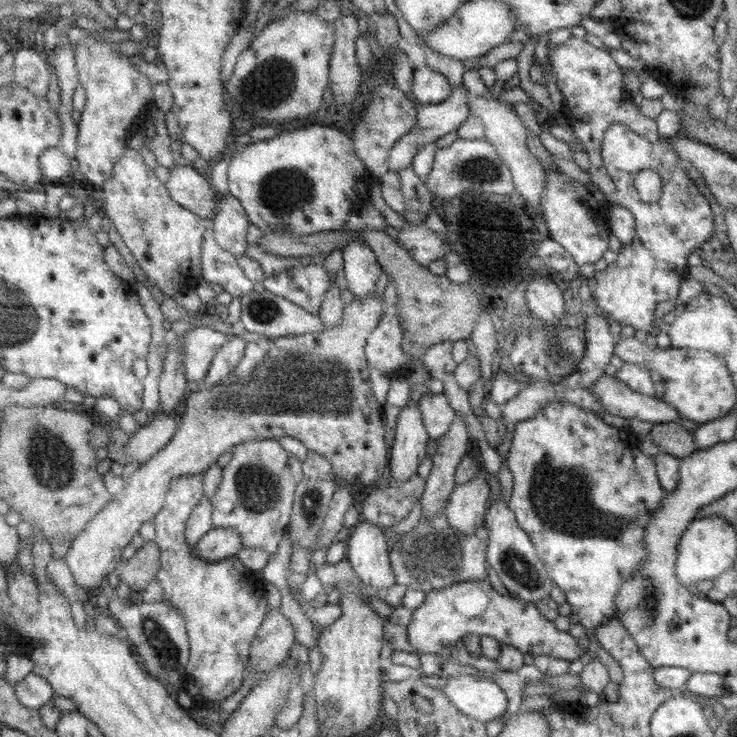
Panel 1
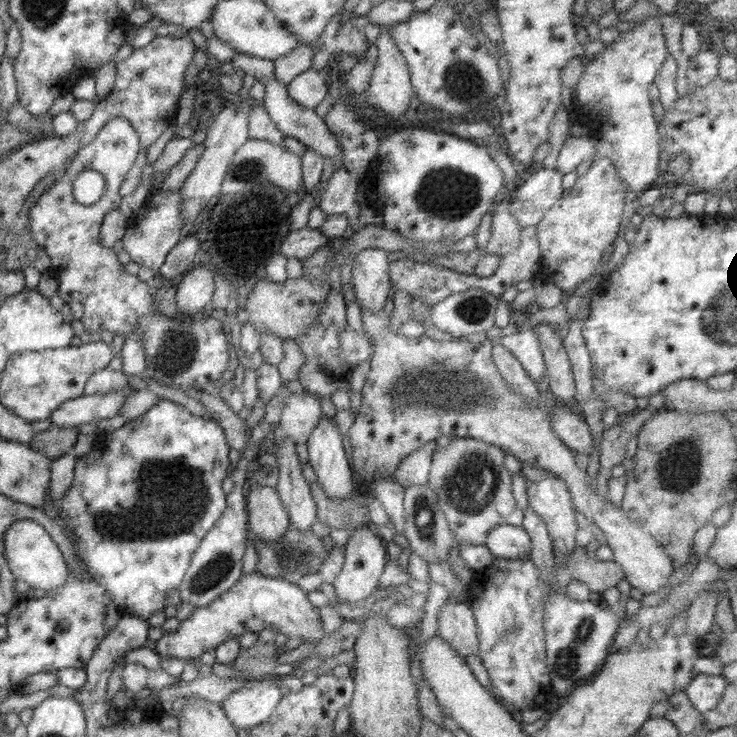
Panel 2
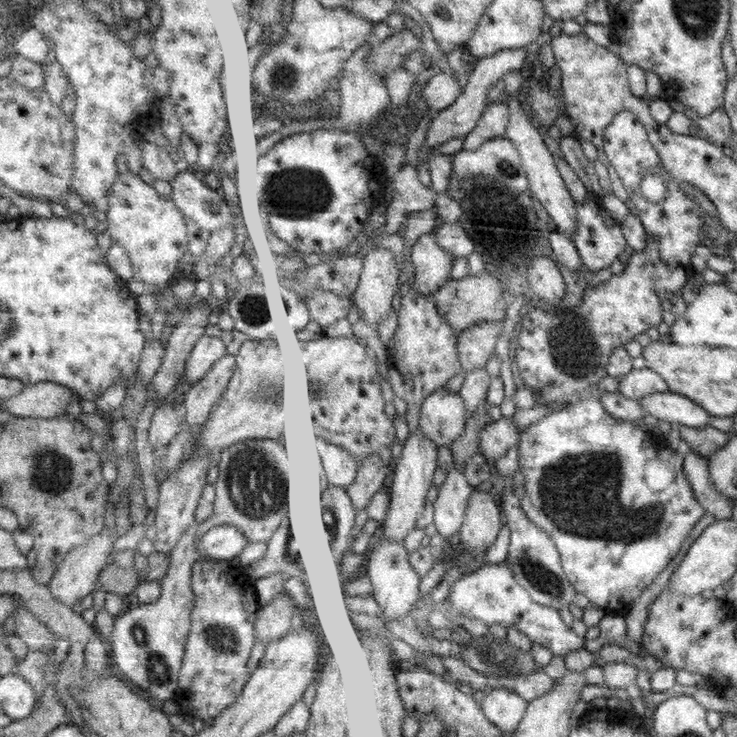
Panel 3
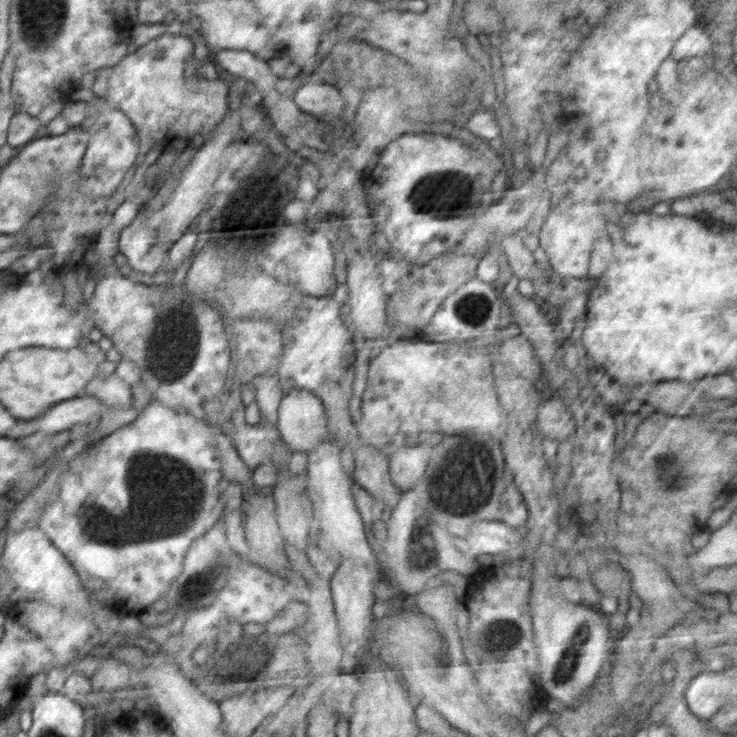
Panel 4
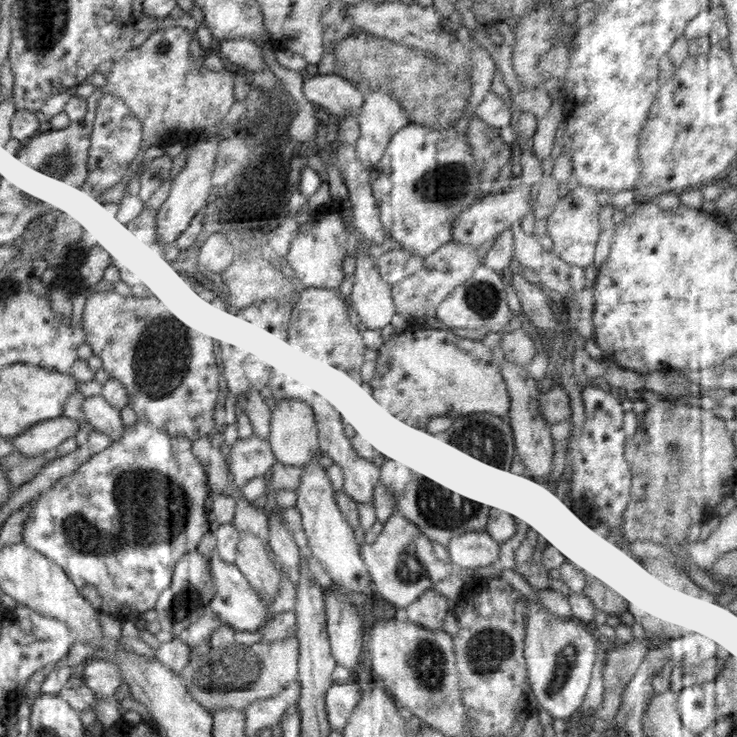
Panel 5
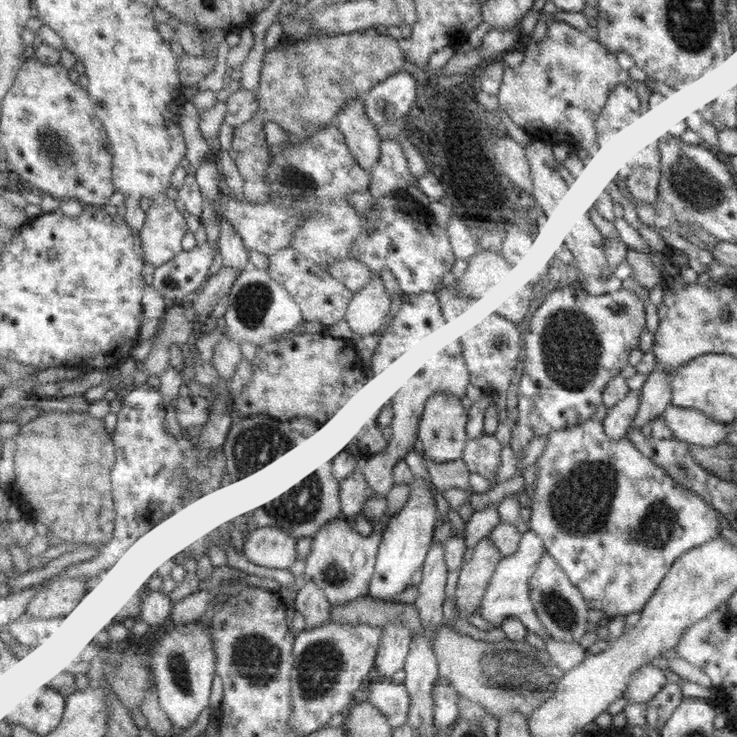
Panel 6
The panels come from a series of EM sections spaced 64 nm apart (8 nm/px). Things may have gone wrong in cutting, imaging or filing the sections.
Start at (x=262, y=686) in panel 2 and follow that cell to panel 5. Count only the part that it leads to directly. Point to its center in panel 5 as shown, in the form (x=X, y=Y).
(x=229, y=731)

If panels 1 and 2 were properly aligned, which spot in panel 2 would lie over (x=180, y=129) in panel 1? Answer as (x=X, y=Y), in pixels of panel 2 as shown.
(x=556, y=129)

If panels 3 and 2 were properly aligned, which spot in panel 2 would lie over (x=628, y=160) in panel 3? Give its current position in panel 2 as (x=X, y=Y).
(x=113, y=161)

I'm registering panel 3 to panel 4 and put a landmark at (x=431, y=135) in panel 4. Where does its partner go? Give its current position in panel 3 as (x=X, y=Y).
(x=315, y=133)

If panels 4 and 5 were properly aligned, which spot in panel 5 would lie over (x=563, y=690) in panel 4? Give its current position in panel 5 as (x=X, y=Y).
(x=556, y=701)

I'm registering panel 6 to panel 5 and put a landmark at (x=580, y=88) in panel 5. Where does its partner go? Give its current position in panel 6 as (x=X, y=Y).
(x=159, y=94)

